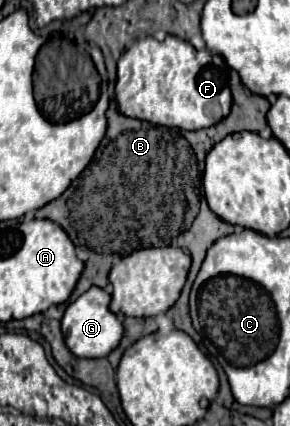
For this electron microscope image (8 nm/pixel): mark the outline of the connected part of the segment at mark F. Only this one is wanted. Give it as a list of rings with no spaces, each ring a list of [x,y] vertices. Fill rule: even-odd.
[[[169,34],[165,40],[139,38],[121,54],[115,90],[121,114],[167,128],[209,128],[231,110],[229,66],[225,60],[209,50],[195,50],[189,42]]]

